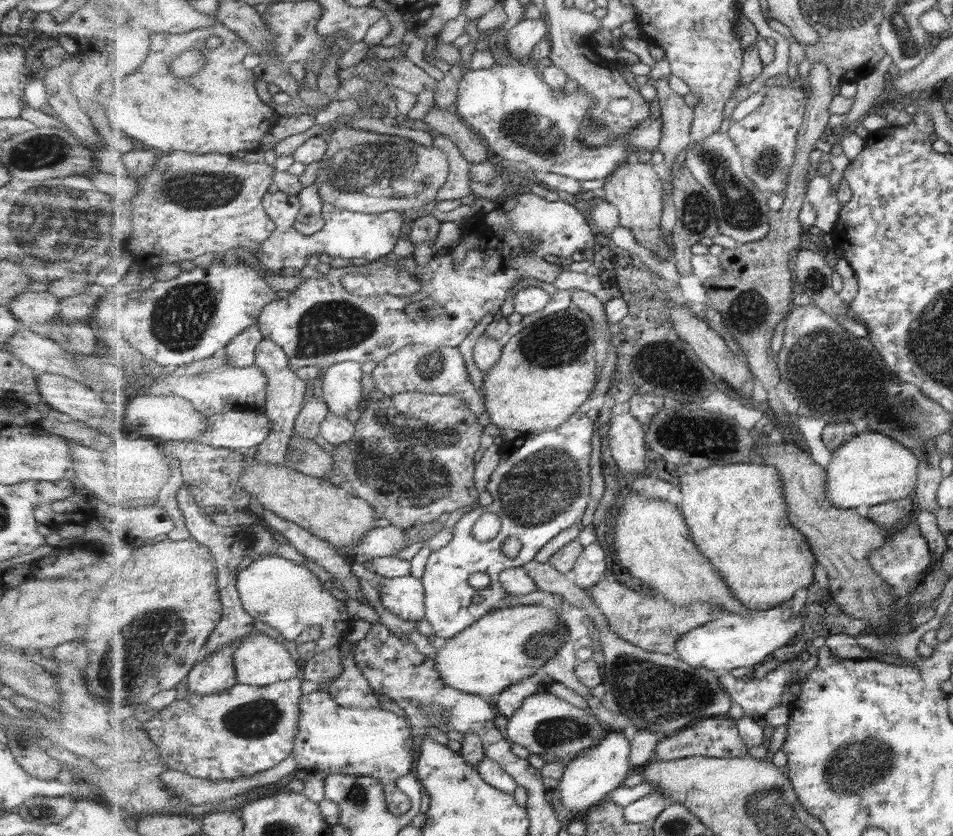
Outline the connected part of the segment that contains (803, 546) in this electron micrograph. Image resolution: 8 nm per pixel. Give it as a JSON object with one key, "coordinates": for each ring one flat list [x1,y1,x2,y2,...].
{"coordinates":[[735,463,725,466,709,466,696,474,677,478,682,498,682,512,691,530,695,546,717,568,723,580,733,590,735,598,747,608,766,611,789,602,803,587,813,584,813,566,818,560,813,556,805,536,791,526,787,518,785,490,780,473,775,466,753,463]]}

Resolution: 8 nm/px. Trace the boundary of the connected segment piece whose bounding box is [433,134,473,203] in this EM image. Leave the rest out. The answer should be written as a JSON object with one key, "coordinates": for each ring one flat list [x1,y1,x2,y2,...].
{"coordinates":[[433,136,433,144,437,148,444,149,449,154,449,162,452,172,445,186,441,187,437,195,437,201,441,200,463,200,473,191,471,189,471,162,463,156,459,145,448,136]]}

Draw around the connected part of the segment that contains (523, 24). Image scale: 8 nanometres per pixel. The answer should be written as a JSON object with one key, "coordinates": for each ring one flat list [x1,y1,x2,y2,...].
{"coordinates":[[543,14,538,19,523,19,517,26,513,27,507,34,505,49,518,61,523,61,527,55,531,55,533,48,549,35,548,15]]}

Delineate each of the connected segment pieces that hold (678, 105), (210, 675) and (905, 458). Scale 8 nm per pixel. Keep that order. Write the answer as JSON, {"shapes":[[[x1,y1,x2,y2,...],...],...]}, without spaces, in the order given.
{"shapes":[[[659,78,655,83,658,90,658,105,663,117,663,135,659,146,667,170,676,166,677,156,689,146,692,140,692,126,695,109,687,104,684,96,677,94,669,78]],[[247,636,239,638,231,646,225,646,221,652,206,655,198,661,185,680,187,694,213,695,233,689,238,684,233,653,245,638]],[[861,428,857,436,832,451,832,460,826,469,827,498,834,506,855,509,908,497,917,488,920,461,916,457,913,450,895,439]]]}

